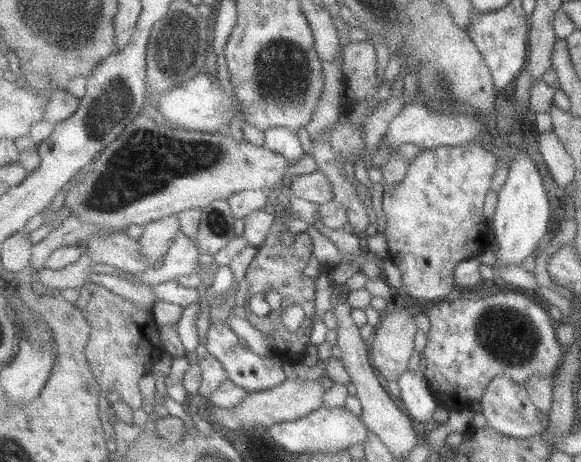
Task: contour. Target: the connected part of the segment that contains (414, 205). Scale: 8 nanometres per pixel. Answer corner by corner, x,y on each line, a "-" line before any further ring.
479,141
462,146
425,149
408,166
407,176
398,185
384,190
382,209
386,217
384,236
391,262
400,270
402,290
420,302
442,298
454,299
460,289
455,279
456,267
466,260
479,258
490,233
491,223
484,216
484,200
498,172
498,160

